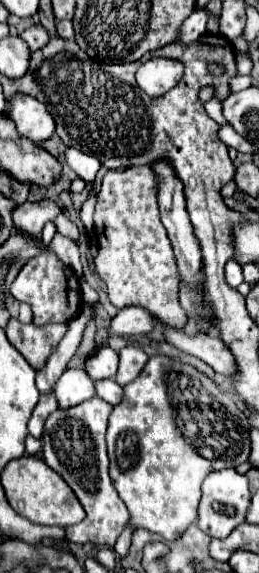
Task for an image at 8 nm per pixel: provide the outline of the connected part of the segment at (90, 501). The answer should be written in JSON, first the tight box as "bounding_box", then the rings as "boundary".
{"bounding_box":[43,397,129,549],"boundary":[[[91,397],[89,401],[69,407],[67,411],[63,409],[53,411],[47,417],[45,431],[43,431],[45,463],[65,479],[65,483],[75,491],[77,499],[81,501],[87,513],[87,517],[81,523],[65,527],[65,539],[79,545],[93,543],[109,549],[113,549],[119,533],[123,531],[129,519],[129,511],[121,503],[119,493],[115,491],[109,477],[105,429],[107,429],[107,417],[111,411],[113,407],[107,401],[99,397]]]}

